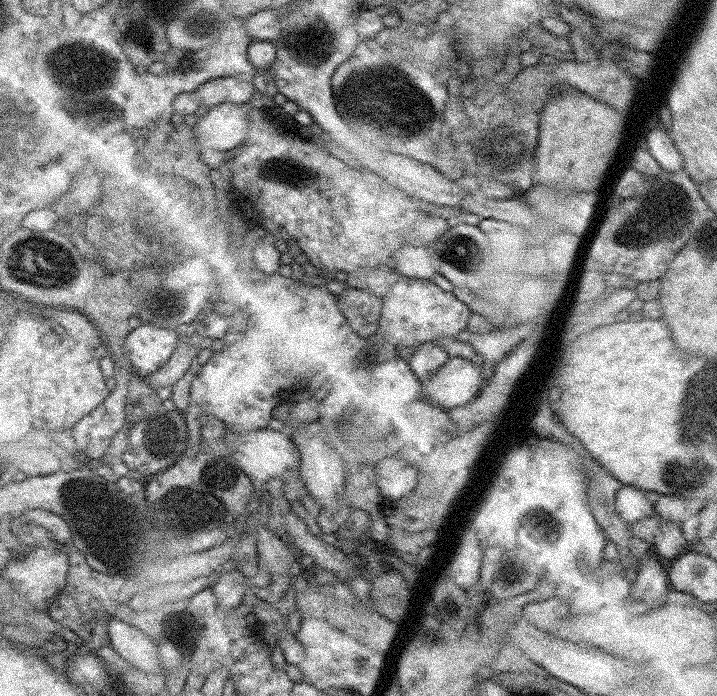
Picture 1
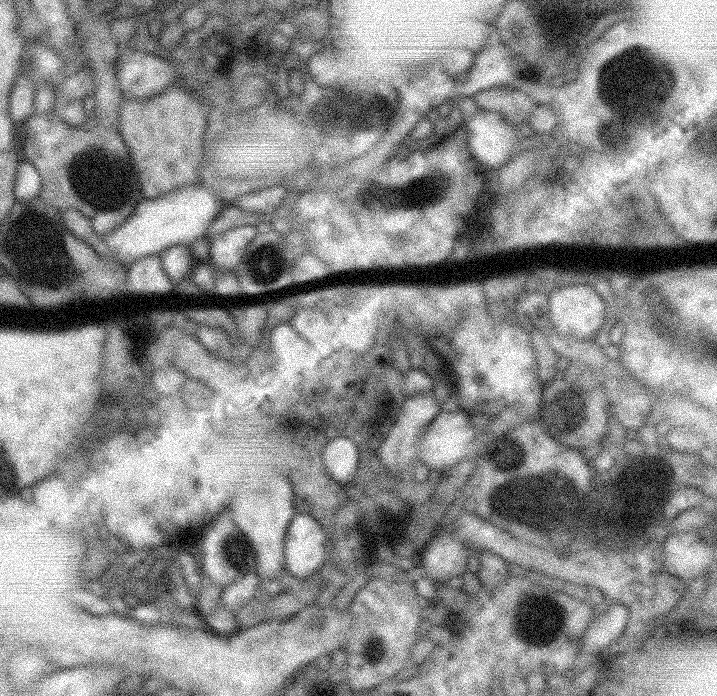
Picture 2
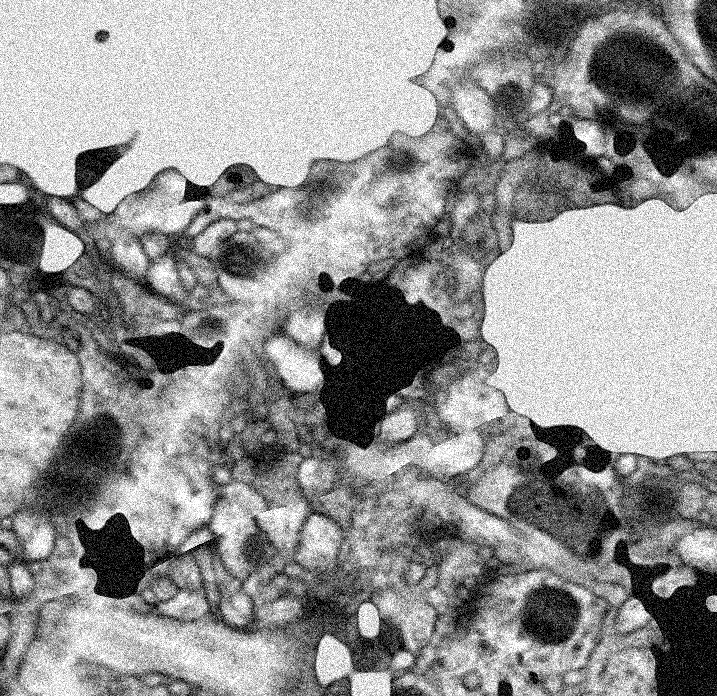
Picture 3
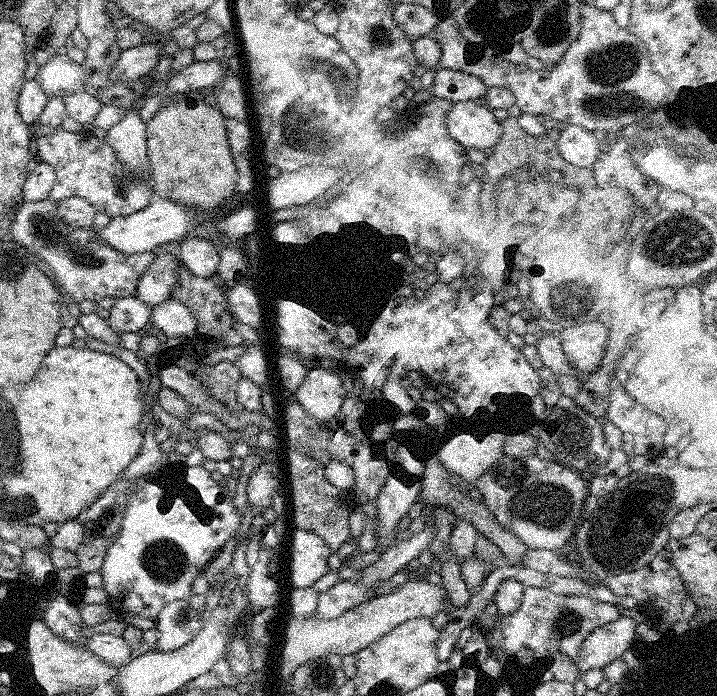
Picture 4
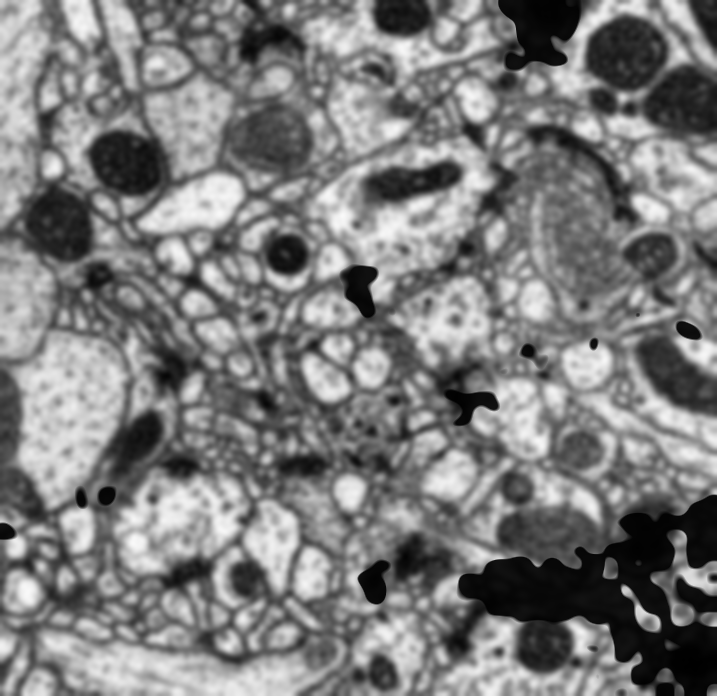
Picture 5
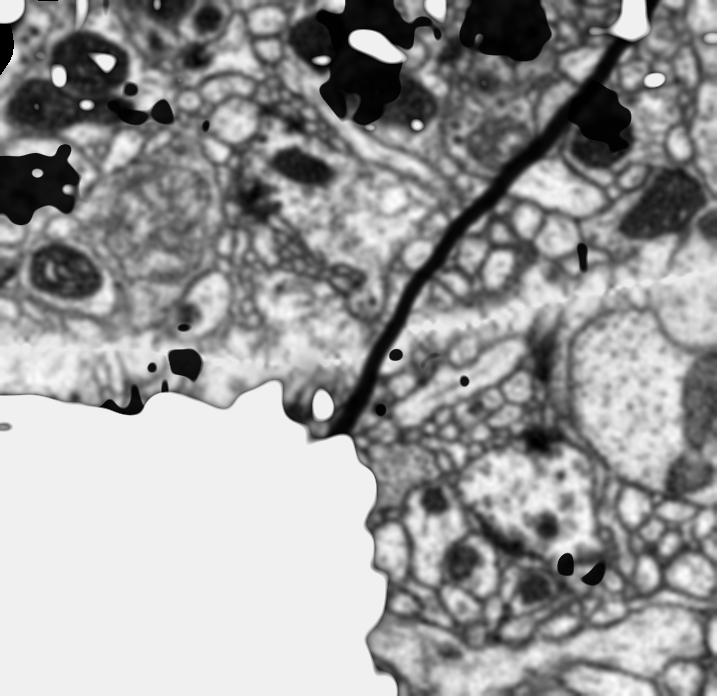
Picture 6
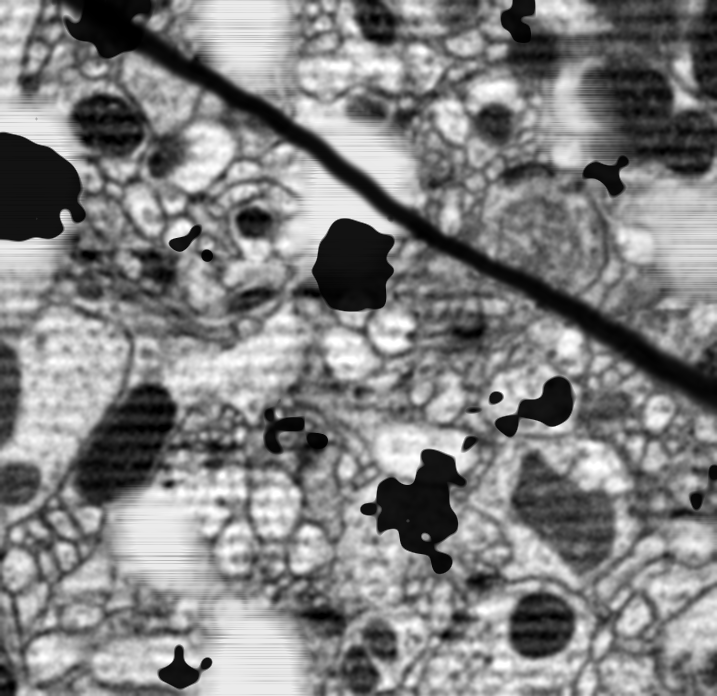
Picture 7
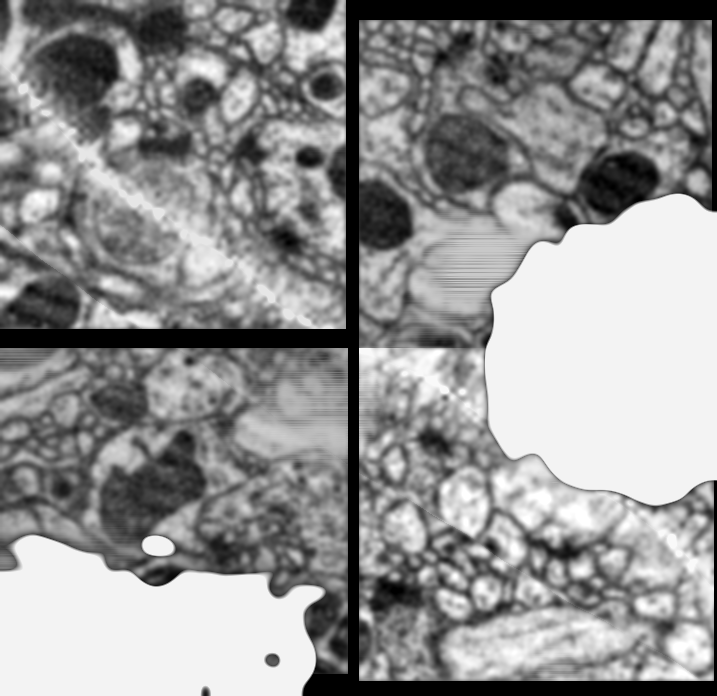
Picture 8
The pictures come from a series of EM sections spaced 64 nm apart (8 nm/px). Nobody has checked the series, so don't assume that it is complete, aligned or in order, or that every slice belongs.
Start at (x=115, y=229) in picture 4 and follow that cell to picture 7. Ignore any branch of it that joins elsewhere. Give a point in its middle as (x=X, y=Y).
(x=195, y=158)

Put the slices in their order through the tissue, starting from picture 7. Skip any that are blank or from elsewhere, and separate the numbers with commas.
7, 8, 3, 5, 2, 6, 1, 4

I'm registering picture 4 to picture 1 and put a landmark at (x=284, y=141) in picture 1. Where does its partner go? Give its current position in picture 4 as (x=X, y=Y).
(x=403, y=137)

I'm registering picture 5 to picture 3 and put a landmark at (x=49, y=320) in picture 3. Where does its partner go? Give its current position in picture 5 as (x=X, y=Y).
(x=94, y=316)

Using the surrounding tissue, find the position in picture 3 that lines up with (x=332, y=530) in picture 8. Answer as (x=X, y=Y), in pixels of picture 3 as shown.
(x=380, y=549)

